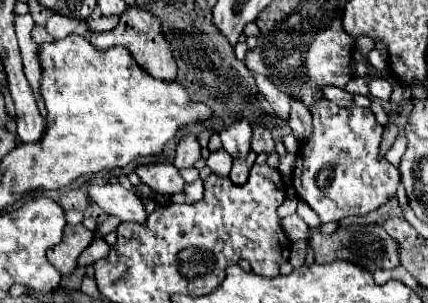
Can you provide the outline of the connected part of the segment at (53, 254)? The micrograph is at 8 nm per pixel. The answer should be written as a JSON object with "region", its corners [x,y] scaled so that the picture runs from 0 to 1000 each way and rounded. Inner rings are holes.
{"region":[[[159,739],[150,752],[150,785],[140,805],[121,812],[107,832],[107,851],[117,858],[117,871],[140,898],[140,904],[168,904],[178,884],[178,851],[187,845],[187,832],[196,818],[210,812],[220,772],[210,759],[201,759],[192,739]]]}

